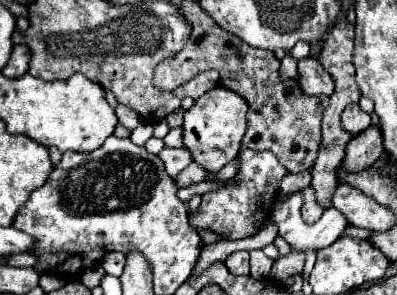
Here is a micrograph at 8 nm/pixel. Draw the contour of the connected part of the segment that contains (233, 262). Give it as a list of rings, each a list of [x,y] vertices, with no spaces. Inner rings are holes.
[[[248,251],[232,253],[226,259],[226,267],[228,267],[228,271],[232,275],[248,275],[250,273],[250,267],[248,267]]]

